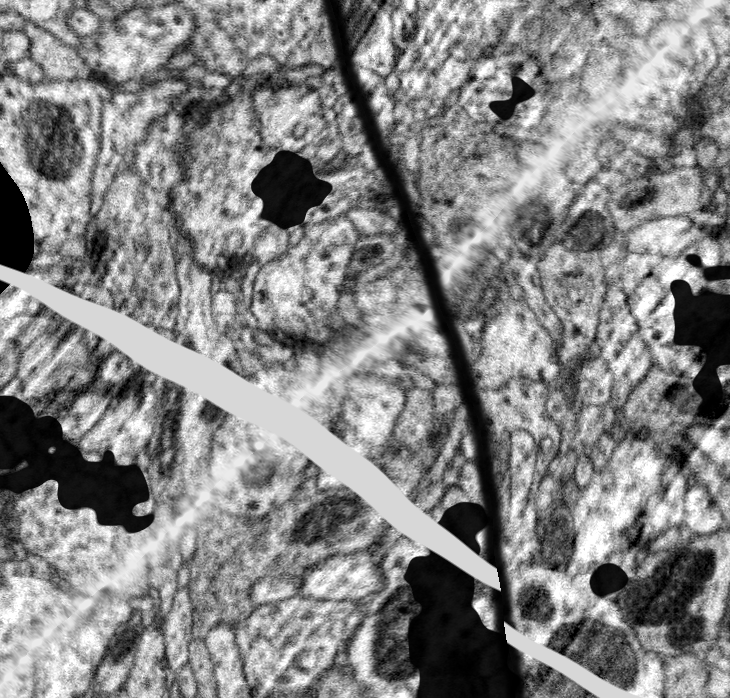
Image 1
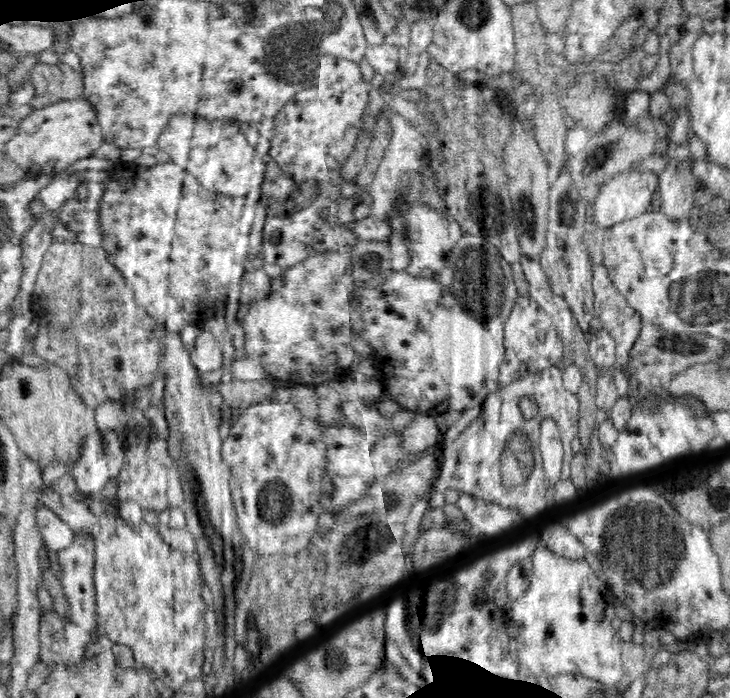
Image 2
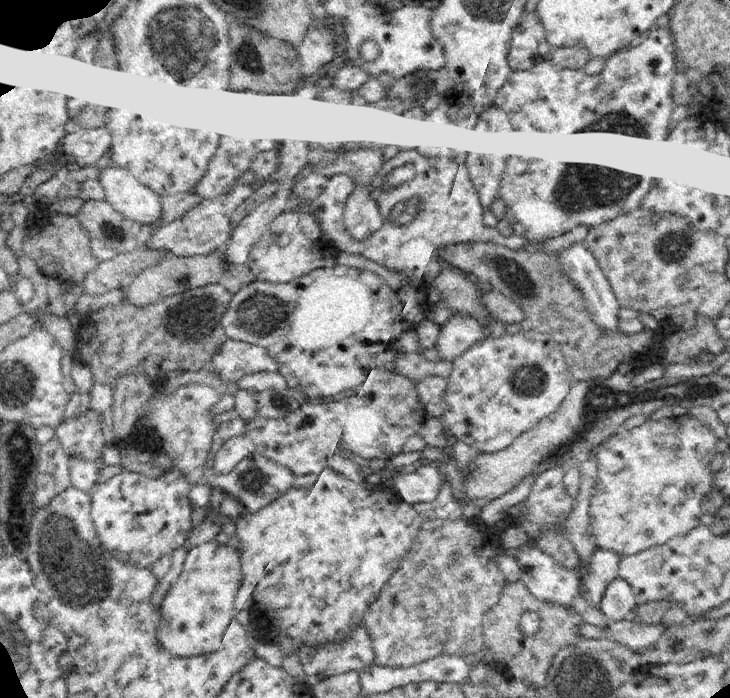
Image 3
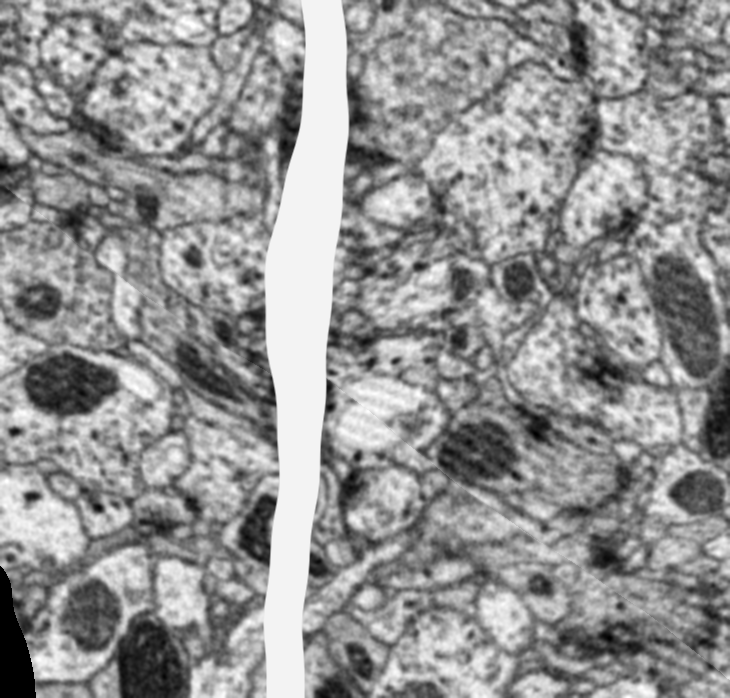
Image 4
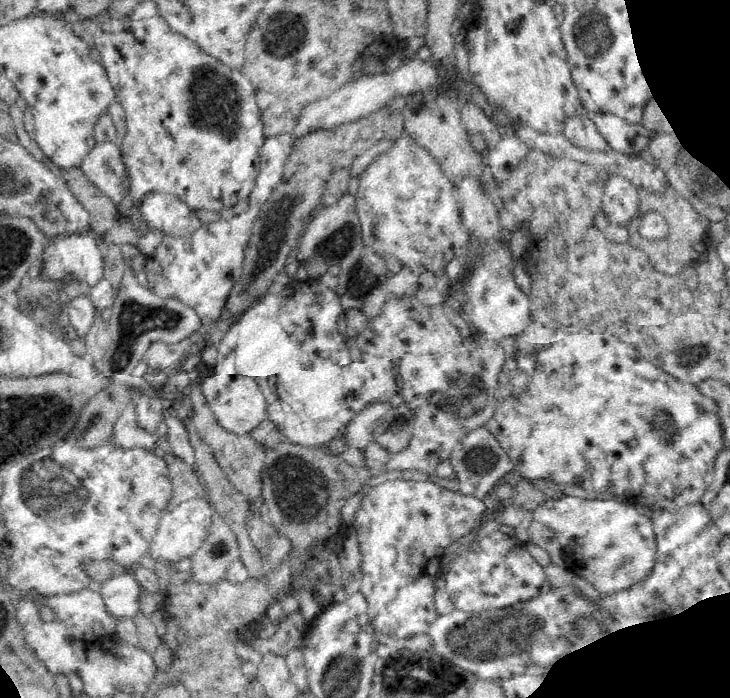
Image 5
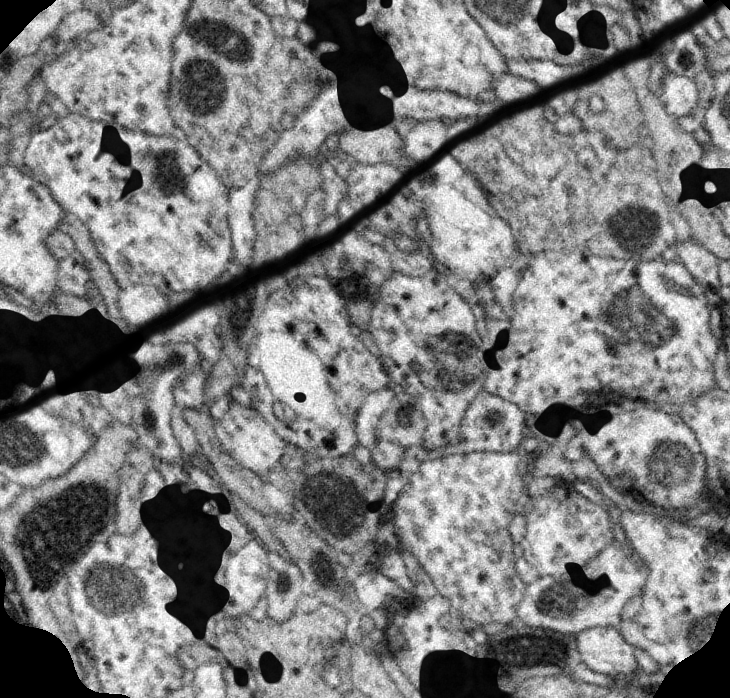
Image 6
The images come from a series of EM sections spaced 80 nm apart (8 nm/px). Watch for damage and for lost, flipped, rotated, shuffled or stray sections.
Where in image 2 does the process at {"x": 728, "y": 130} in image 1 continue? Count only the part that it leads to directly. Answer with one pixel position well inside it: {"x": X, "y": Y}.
{"x": 681, "y": 54}

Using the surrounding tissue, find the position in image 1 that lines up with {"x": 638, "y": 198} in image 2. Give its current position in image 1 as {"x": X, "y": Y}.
{"x": 670, "y": 241}

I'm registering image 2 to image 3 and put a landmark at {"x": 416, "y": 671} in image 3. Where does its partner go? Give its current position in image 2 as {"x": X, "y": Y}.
{"x": 24, "y": 277}

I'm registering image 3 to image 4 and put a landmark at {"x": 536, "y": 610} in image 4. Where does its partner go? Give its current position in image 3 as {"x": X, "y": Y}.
{"x": 115, "y": 214}

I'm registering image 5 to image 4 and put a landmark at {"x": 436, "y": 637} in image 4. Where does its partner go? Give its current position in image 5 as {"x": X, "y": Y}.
{"x": 137, "y": 483}

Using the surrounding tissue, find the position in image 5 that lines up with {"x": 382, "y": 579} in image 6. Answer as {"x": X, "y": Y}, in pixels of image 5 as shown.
{"x": 317, "y": 571}

